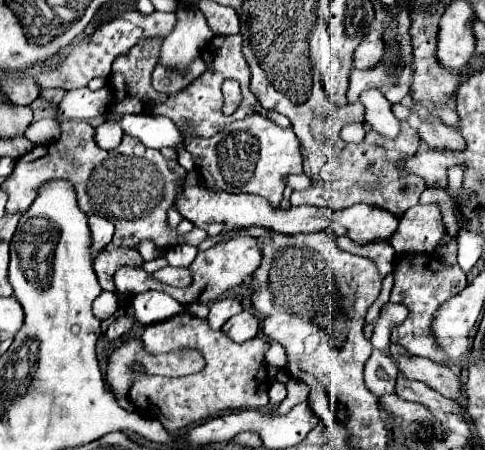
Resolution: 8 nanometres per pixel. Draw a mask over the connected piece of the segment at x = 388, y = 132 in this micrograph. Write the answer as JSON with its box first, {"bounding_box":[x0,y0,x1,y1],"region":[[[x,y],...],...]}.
{"bounding_box":[360,90,400,138],"region":[[[364,90],[360,94],[360,104],[364,106],[364,120],[382,136],[396,138],[400,120],[392,114],[392,104],[386,102],[378,90]]]}

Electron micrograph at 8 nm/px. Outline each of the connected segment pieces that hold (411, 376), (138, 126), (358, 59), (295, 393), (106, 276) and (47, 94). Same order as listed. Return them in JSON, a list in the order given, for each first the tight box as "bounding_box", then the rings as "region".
[{"bounding_box":[388,344,464,400],"region":[[[390,344],[388,350],[390,350],[390,356],[396,360],[400,372],[408,380],[424,382],[426,386],[434,388],[436,392],[440,392],[442,396],[452,398],[452,400],[460,400],[464,396],[464,384],[452,368],[436,364],[430,358],[414,356],[414,354],[402,350],[402,346],[398,346],[398,344]]]},{"bounding_box":[104,114,186,150],"region":[[[104,114],[106,122],[118,124],[124,134],[132,134],[140,138],[148,148],[178,148],[186,150],[186,136],[170,122],[166,116],[154,116],[154,114],[130,114],[122,118],[110,118],[110,114]]]},{"bounding_box":[354,30,386,70],"region":[[[372,30],[354,54],[354,68],[370,70],[370,66],[382,60],[382,50],[386,50],[386,46],[382,46],[382,30]]]},{"bounding_box":[278,378,310,414],"region":[[[291,378],[286,384],[287,397],[279,405],[278,414],[288,413],[294,406],[308,399],[310,388],[302,381]]]},{"bounding_box":[94,246,144,290],"region":[[[108,246],[106,250],[100,250],[94,256],[94,272],[98,276],[98,282],[100,282],[102,290],[114,290],[112,276],[116,272],[116,268],[120,268],[124,264],[140,266],[142,262],[144,262],[142,256],[134,248],[126,248],[126,246],[114,248],[114,246]]]},{"bounding_box":[40,88,67,105],"region":[[[48,88],[48,89],[42,89],[40,95],[45,98],[47,101],[58,105],[65,94],[67,93],[66,90],[60,89],[60,88]]]}]

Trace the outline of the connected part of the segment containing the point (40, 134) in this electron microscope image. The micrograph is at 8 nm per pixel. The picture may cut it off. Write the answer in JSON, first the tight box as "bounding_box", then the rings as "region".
{"bounding_box":[26,120,60,144],"region":[[[38,120],[26,130],[26,138],[30,138],[36,144],[50,144],[60,138],[60,122],[58,120]]]}

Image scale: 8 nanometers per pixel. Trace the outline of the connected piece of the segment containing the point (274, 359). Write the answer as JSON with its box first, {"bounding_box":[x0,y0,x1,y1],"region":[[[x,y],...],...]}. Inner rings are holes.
{"bounding_box":[266,341,287,369],"region":[[[270,341],[270,348],[266,352],[266,362],[268,365],[273,365],[278,369],[285,369],[287,357],[282,345],[275,341]]]}

